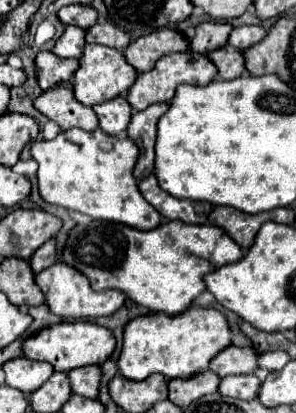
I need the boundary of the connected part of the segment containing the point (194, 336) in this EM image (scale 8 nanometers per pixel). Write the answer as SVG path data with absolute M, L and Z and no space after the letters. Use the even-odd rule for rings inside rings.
M188 308L186 312L182 312L182 314L174 316L174 318L170 318L170 316L166 316L166 314L146 314L146 316L138 316L138 318L130 320L130 322L124 326L124 344L122 344L122 352L120 352L120 358L118 358L118 372L120 372L124 378L128 378L128 380L144 380L144 378L148 378L150 374L162 374L162 376L166 376L166 378L190 378L192 374L198 374L198 372L208 370L208 362L210 362L220 350L224 350L228 344L230 344L230 328L228 328L228 322L226 322L224 314L222 314L220 310L216 310L216 308Z

